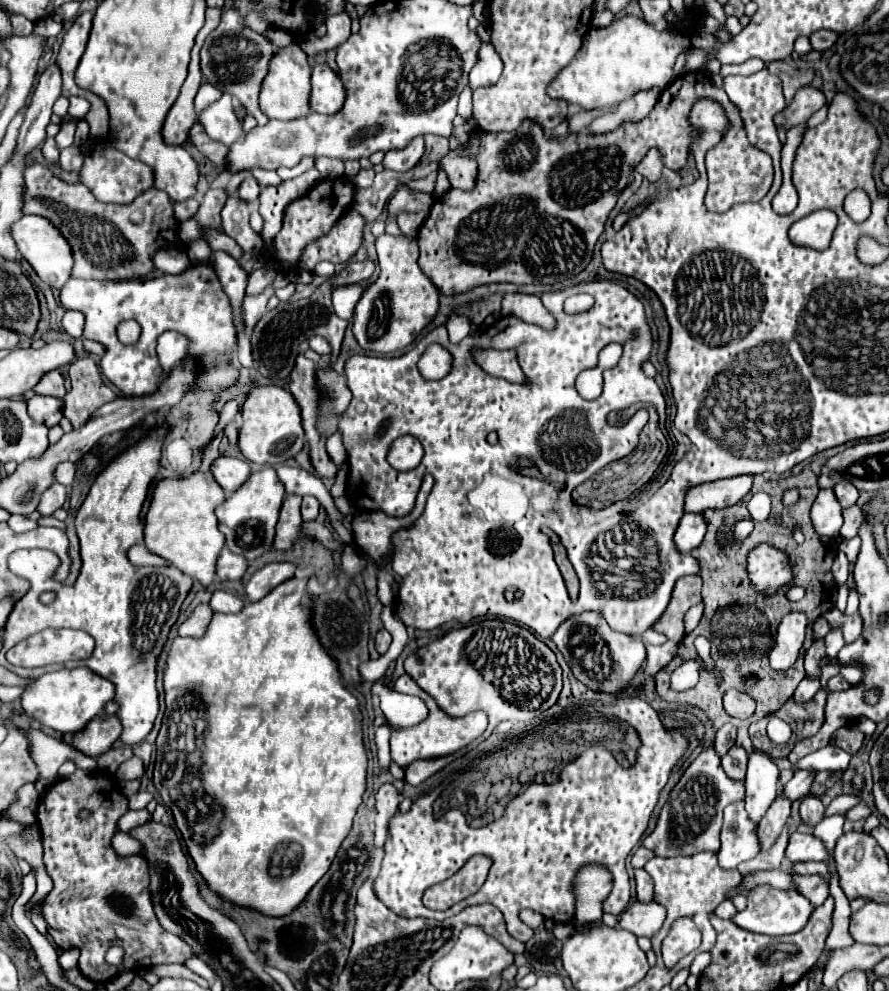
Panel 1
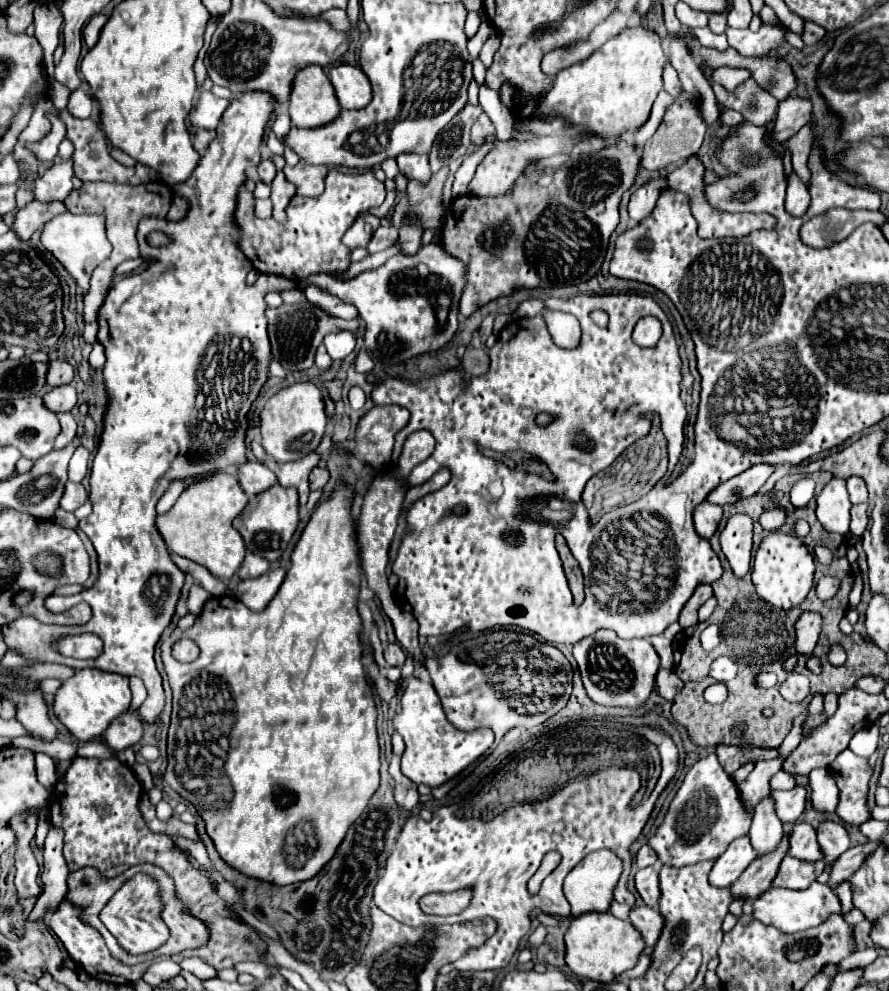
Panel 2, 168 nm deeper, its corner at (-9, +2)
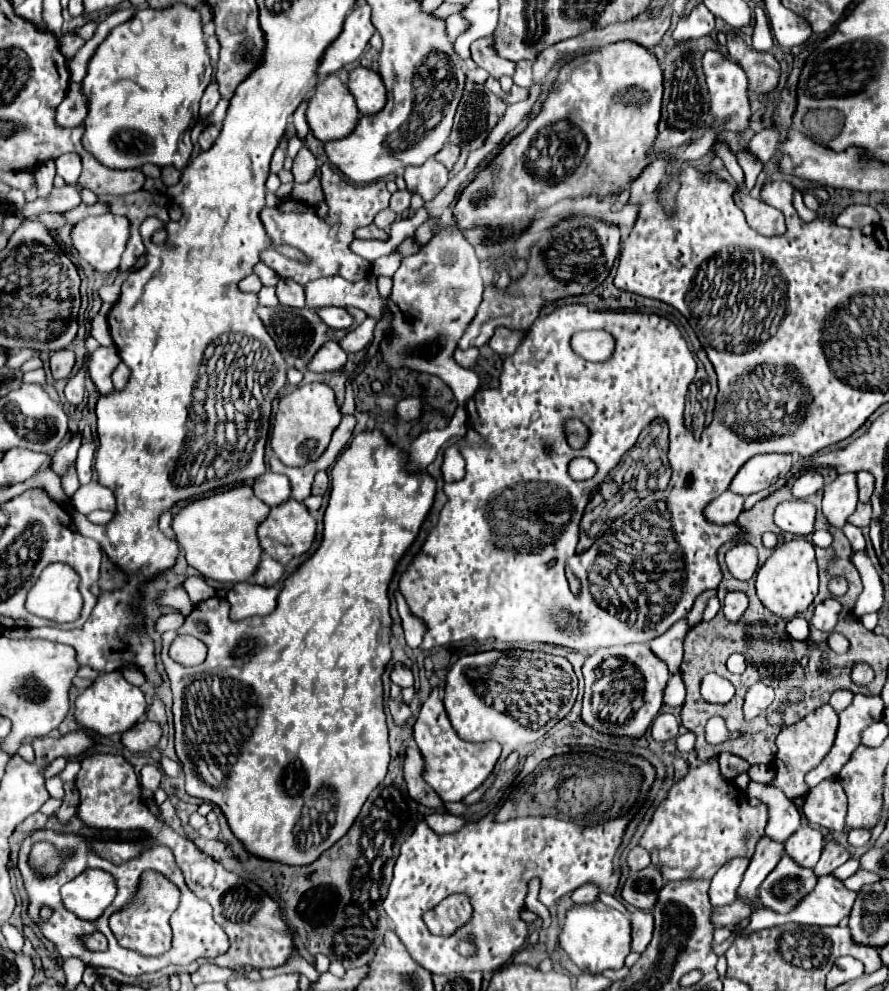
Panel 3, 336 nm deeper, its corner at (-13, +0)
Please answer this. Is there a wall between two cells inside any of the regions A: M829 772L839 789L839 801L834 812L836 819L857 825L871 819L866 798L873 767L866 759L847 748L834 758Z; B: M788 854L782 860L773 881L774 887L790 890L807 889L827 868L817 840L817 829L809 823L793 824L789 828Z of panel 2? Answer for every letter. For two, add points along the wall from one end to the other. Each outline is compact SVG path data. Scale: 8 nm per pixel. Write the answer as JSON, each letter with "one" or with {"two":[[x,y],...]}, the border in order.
{"A":"one","B":{"two":[[788,854],[804,860],[822,860]]}}

